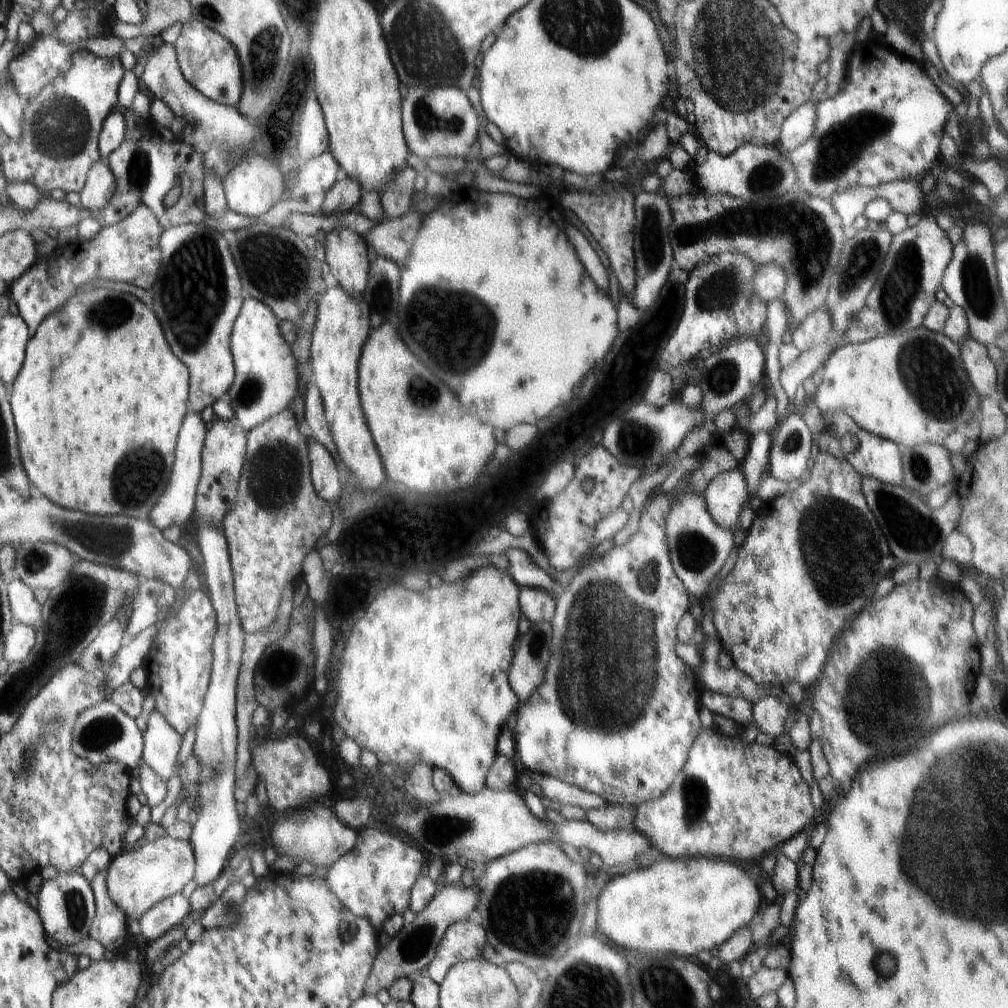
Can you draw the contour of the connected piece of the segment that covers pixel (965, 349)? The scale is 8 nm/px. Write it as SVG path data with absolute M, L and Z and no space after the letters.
M971 337L959 344L962 368L968 372L972 386L980 396L990 396L996 390L997 369L994 367L987 348Z

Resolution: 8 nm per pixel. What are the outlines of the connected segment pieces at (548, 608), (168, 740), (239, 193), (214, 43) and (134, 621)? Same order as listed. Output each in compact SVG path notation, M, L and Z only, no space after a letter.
M520 588L518 604L530 622L550 622L554 616L555 596L546 590Z
M152 710L143 732L143 762L166 782L175 770L180 744L182 735L162 714Z
M260 154L251 156L248 160L237 164L222 181L222 184L229 210L250 216L250 218L258 218L258 220L274 204L283 201L288 194L288 191L284 190L284 176L278 164L272 158L270 160L262 158Z
M191 19L183 23L182 30L173 44L182 76L206 98L214 102L236 107L243 91L241 62L236 49L227 38Z
M140 578L138 592L138 604L127 624L130 638L138 637L149 626L164 620L175 602L175 590L158 579Z

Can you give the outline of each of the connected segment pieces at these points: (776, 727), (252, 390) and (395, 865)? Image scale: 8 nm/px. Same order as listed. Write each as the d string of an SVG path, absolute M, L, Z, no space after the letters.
M765 696L752 705L752 723L766 734L778 737L787 732L785 723L789 716L789 706L783 699Z
M244 298L240 314L234 321L230 337L231 353L234 361L235 377L232 386L227 390L230 406L234 417L240 426L248 432L253 427L266 422L269 418L280 414L280 411L290 408L299 395L299 372L297 360L279 329L280 320L259 300Z
M366 826L358 832L357 837L359 839L354 850L343 854L331 864L324 879L336 898L356 916L367 918L379 931L388 917L406 912L411 899L411 888L420 876L424 856L418 846L413 848L386 830Z

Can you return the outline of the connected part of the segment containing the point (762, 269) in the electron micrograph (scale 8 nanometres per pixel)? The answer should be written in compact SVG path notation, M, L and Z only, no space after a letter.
M773 263L760 265L754 276L754 289L763 302L781 298L787 288L787 272L785 268Z

